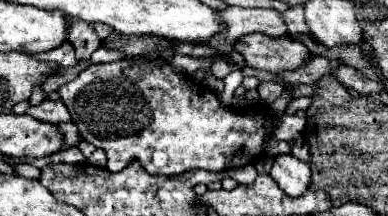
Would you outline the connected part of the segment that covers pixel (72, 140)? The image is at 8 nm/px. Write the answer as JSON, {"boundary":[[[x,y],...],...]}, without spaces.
{"boundary":[[[61,122],[61,124],[57,124],[57,128],[61,132],[65,150],[71,148],[71,146],[77,146],[81,142],[81,134],[79,134],[79,130],[77,130],[77,126],[73,122]]]}

